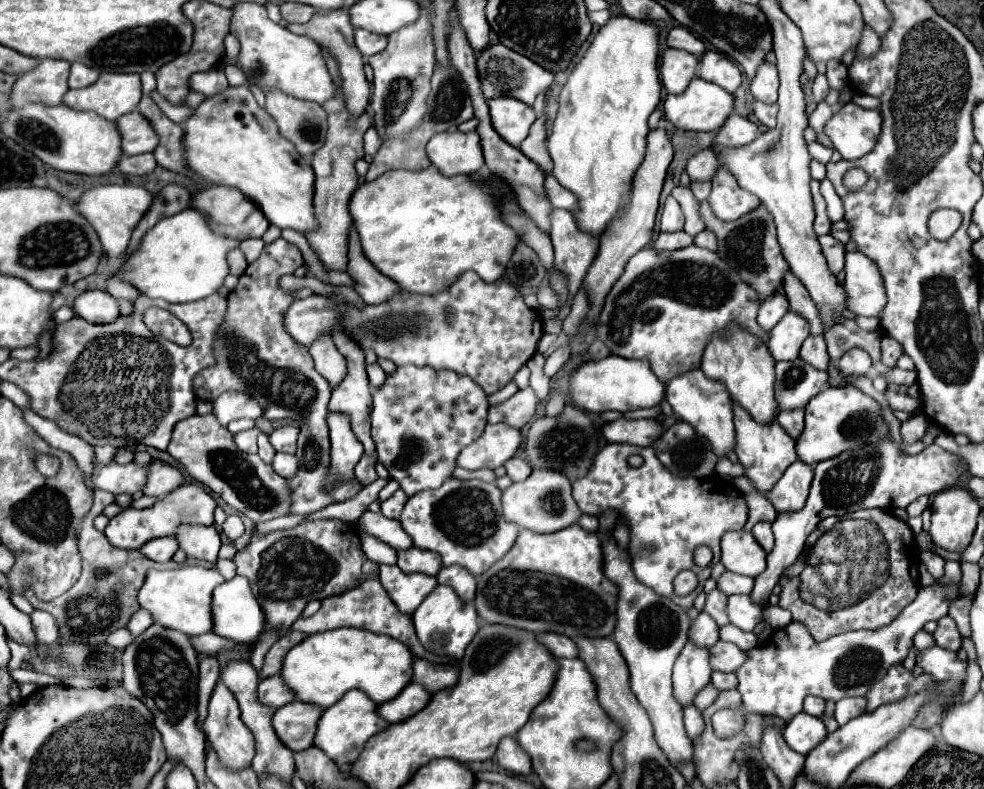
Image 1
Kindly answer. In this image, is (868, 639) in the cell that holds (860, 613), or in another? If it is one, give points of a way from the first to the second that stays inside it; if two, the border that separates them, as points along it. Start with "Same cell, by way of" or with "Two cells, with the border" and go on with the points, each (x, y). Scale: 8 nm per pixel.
Two cells, with the border (793, 621), (804, 624), (809, 634), (817, 642), (828, 640), (845, 632), (860, 629), (876, 630), (894, 622), (895, 618), (915, 600), (920, 587)

